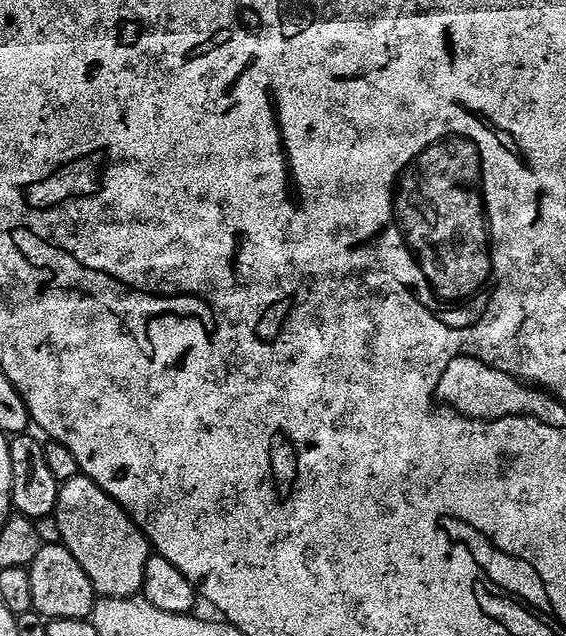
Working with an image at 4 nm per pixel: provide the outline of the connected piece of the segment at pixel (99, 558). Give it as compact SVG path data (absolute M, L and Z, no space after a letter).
M80 476L64 482L57 490L56 519L61 544L75 555L79 567L87 571L98 598L135 597L143 590L147 563L151 556L149 540L125 512L90 477Z

